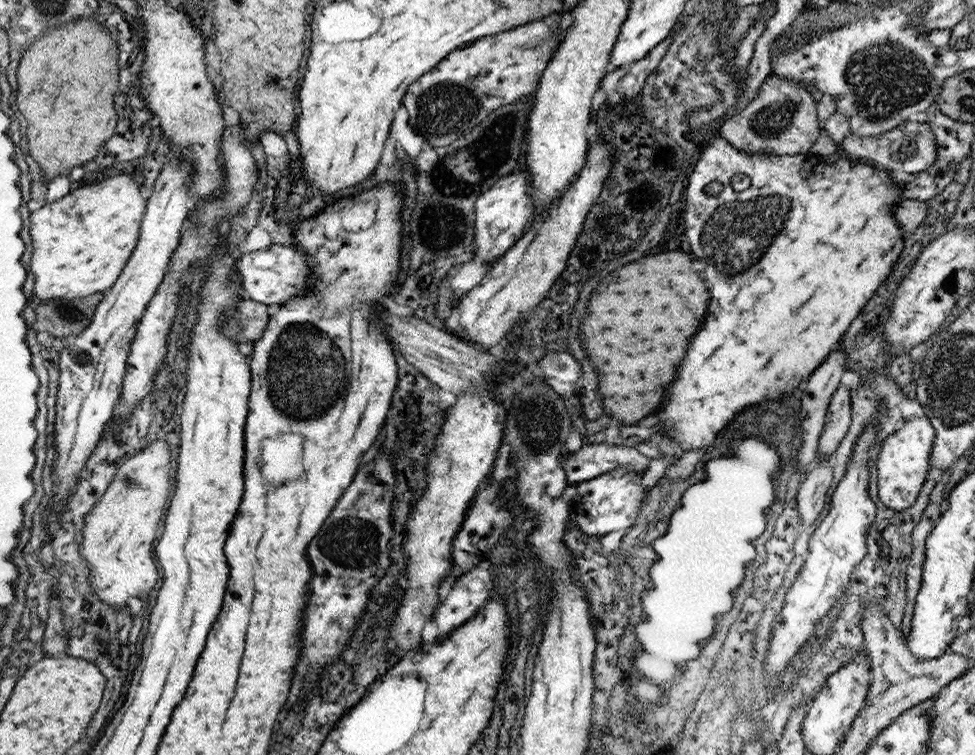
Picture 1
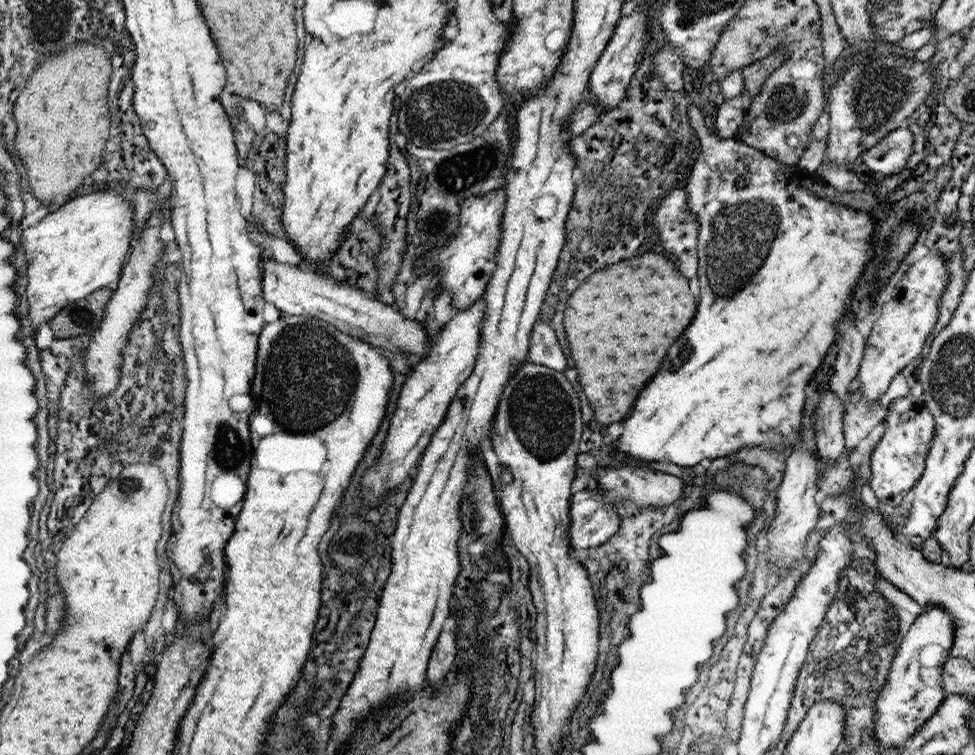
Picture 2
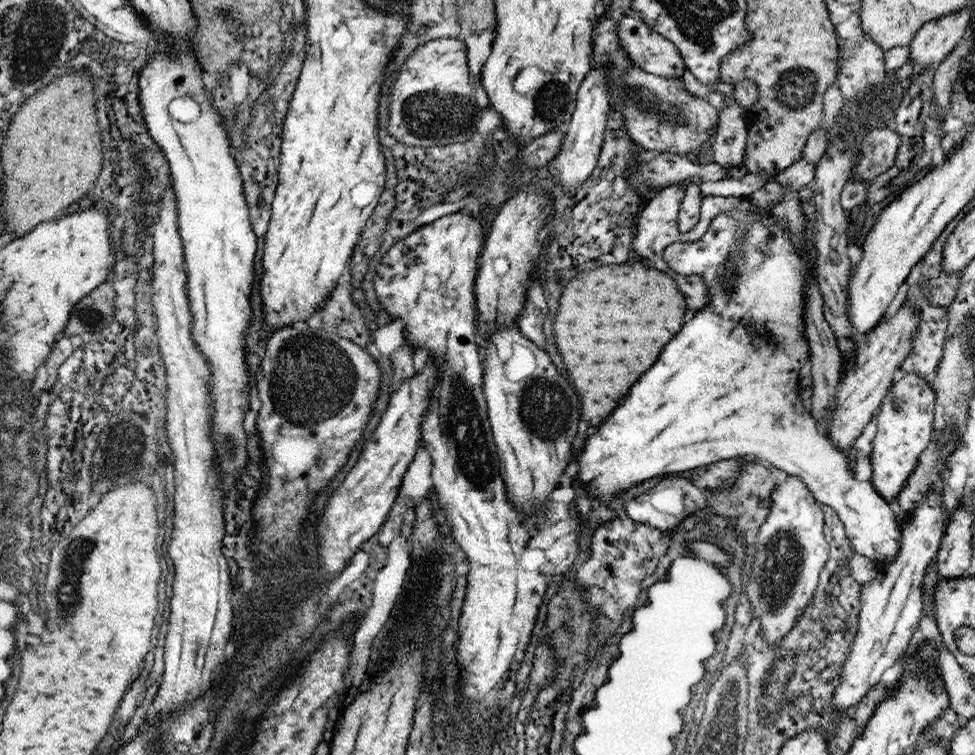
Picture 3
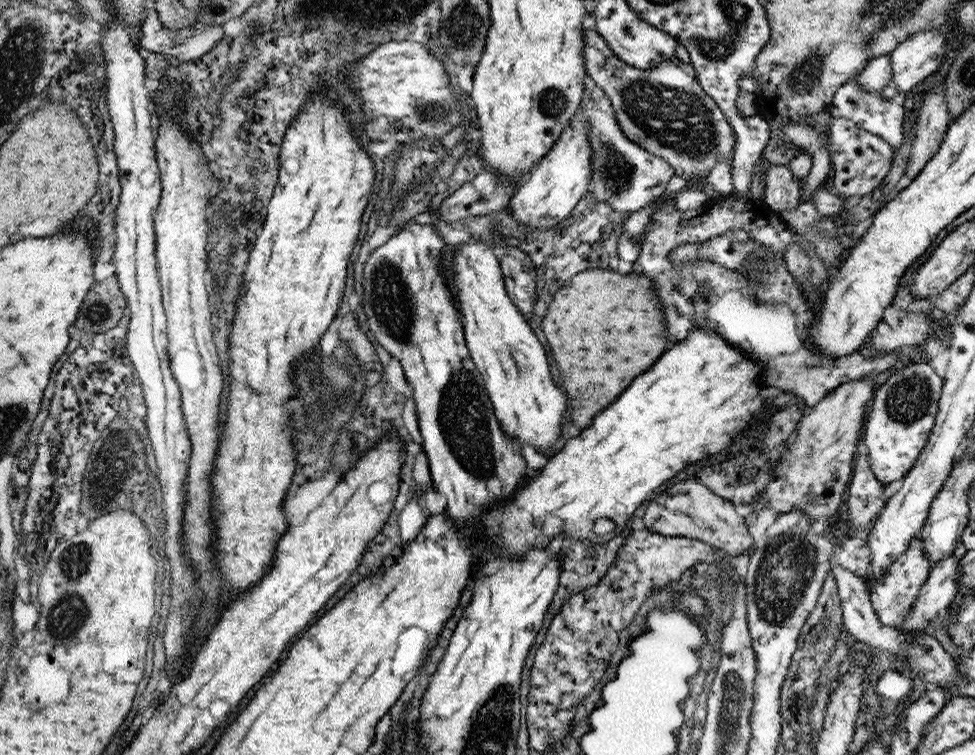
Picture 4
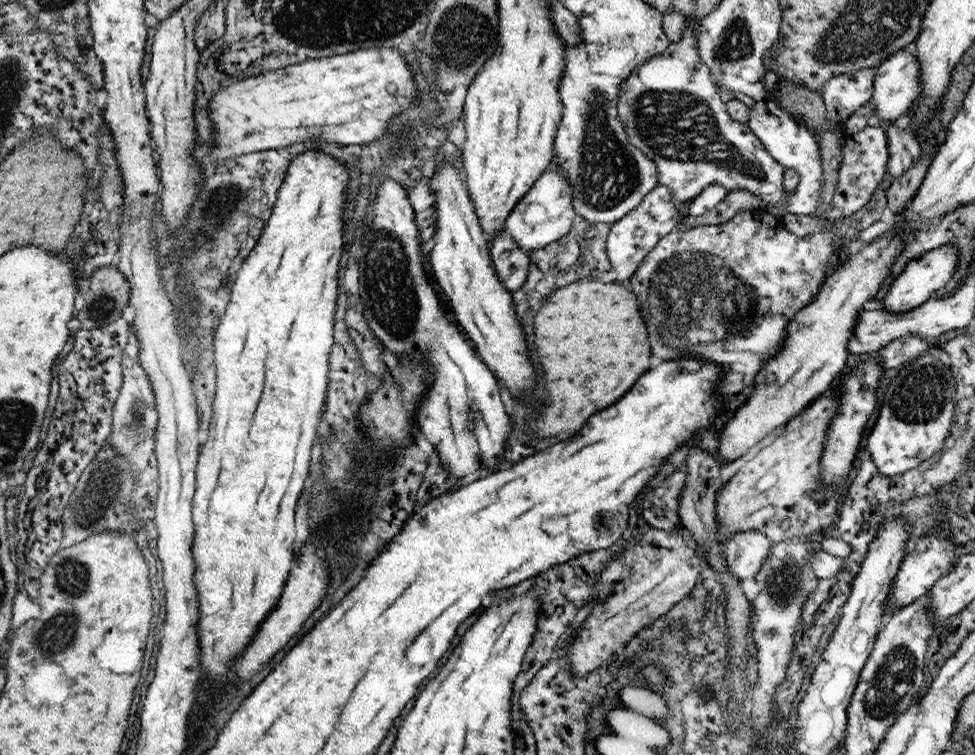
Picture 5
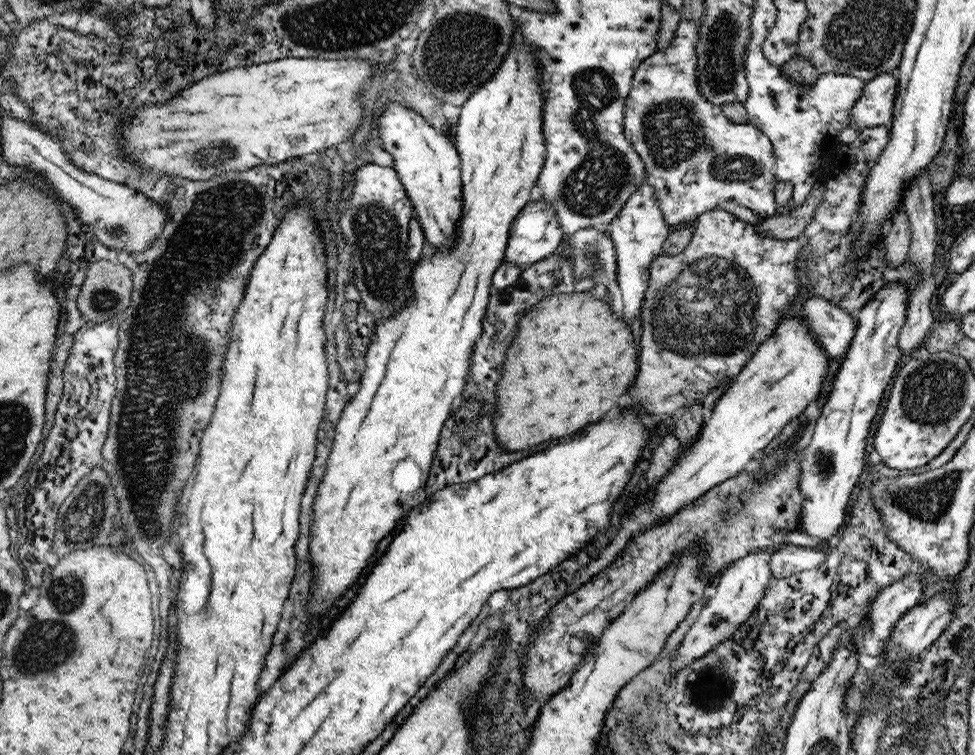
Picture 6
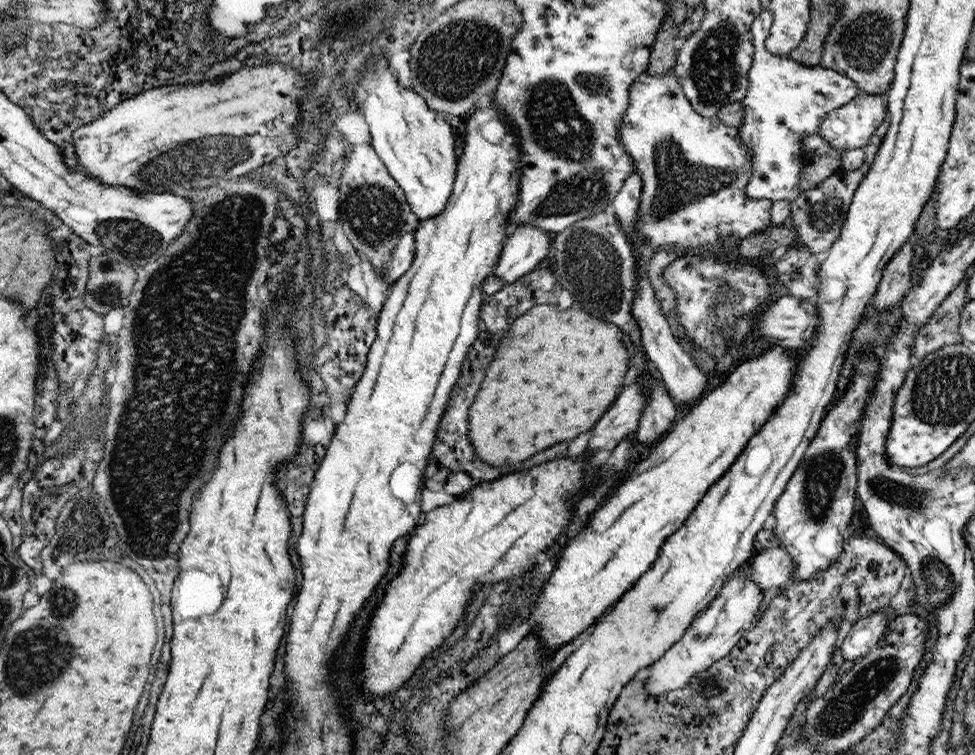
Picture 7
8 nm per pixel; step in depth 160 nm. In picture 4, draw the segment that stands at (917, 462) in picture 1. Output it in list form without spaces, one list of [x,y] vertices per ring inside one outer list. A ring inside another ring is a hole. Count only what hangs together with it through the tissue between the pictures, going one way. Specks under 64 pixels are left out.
[[[914,362],[895,371],[883,384],[877,387],[876,397],[872,402],[872,410],[866,414],[865,426],[863,427],[863,438],[868,447],[869,465],[876,480],[889,485],[890,482],[902,480],[914,466],[915,460],[927,443],[935,423],[935,416],[938,414],[944,382],[940,378],[928,363],[916,364]]]

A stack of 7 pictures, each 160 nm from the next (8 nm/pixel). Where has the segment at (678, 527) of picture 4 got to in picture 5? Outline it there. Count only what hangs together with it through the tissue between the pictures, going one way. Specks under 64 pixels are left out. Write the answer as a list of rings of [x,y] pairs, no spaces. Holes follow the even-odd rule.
[[[677,470],[658,487],[648,488],[642,502],[644,520],[658,530],[672,530],[681,524],[679,498],[687,482],[687,474]],[[755,530],[738,531],[725,540],[723,548],[730,570],[741,580],[754,578],[771,551],[771,540]]]

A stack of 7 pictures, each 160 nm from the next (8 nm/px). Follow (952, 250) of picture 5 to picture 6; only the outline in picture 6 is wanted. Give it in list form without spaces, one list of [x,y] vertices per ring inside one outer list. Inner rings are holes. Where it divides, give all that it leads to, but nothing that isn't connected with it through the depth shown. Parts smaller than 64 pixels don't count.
[[[892,281],[886,283],[882,290],[876,294],[856,314],[858,327],[843,357],[840,358],[840,367],[832,384],[832,390],[827,403],[821,408],[821,415],[813,426],[814,433],[810,444],[802,451],[801,478],[799,478],[798,490],[805,496],[802,505],[801,518],[797,520],[795,530],[805,532],[811,537],[817,538],[821,544],[815,546],[823,553],[828,554],[837,540],[838,528],[844,527],[846,522],[846,508],[850,504],[852,492],[858,484],[860,474],[864,472],[866,465],[866,442],[870,434],[870,426],[874,416],[878,414],[880,402],[884,398],[884,392],[892,380],[894,370],[898,366],[901,350],[898,347],[898,338],[901,328],[905,325],[907,317],[907,302],[910,290],[902,282]]]

